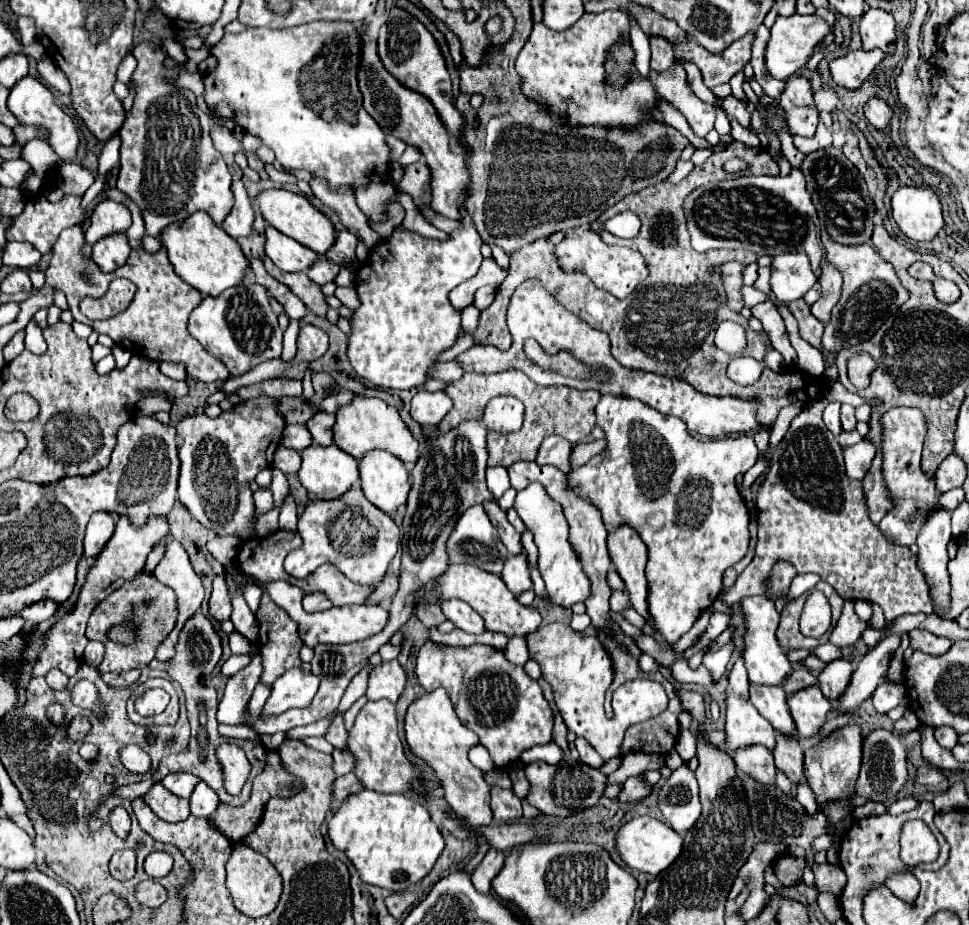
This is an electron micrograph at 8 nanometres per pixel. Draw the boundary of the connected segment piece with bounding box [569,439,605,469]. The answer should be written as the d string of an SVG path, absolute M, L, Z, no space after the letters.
M605 439L601 441L591 441L591 443L577 443L573 447L573 453L569 455L569 465L571 469L581 467L587 459L591 459L595 453L599 453L605 447Z

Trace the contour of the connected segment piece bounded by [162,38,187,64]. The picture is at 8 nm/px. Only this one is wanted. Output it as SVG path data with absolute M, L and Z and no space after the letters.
M174 38L164 39L162 46L166 49L167 54L178 61L180 64L183 64L187 61L184 48Z

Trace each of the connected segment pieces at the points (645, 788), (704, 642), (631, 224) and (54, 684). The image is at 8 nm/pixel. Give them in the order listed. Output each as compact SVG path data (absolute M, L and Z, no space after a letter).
M629 777L625 783L623 783L623 791L619 795L621 801L639 801L643 799L645 795L649 795L651 791L651 785L643 783L641 777Z
M713 611L711 617L709 617L709 625L707 625L707 629L701 633L701 637L699 637L687 651L683 651L685 661L687 661L689 657L693 657L695 653L699 653L703 647L707 647L709 641L713 641L719 633L723 633L723 631L727 629L727 623L729 623L729 615L727 615L727 613Z
M625 211L625 213L619 213L611 219L607 219L603 223L603 229L617 235L617 237L623 237L623 239L629 239L629 237L635 237L639 233L639 219L635 213L631 211Z
M51 669L47 673L47 685L51 689L55 689L55 691L63 691L67 687L67 681L69 681L69 677L63 671L59 671L59 669Z

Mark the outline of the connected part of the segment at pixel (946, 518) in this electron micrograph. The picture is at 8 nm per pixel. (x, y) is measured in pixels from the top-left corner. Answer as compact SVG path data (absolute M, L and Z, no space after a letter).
M939 509L917 537L917 565L929 587L931 601L939 609L949 609L951 585L947 571L947 545L951 541L951 513Z

